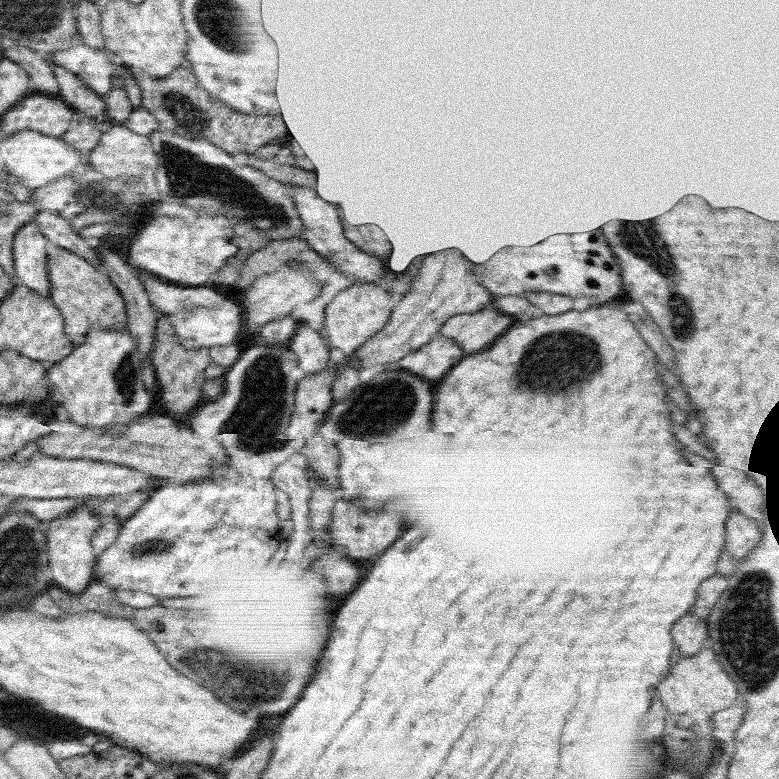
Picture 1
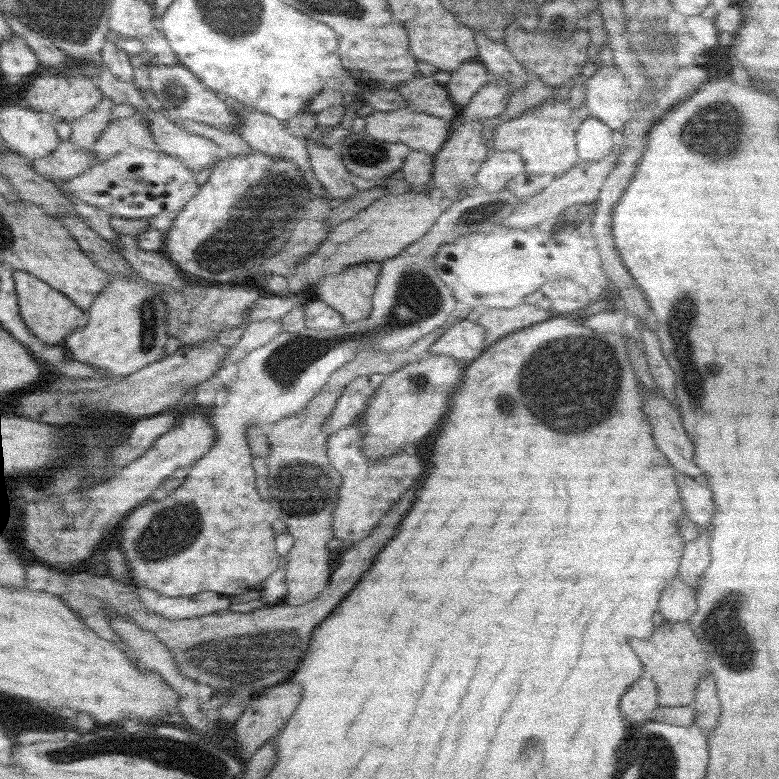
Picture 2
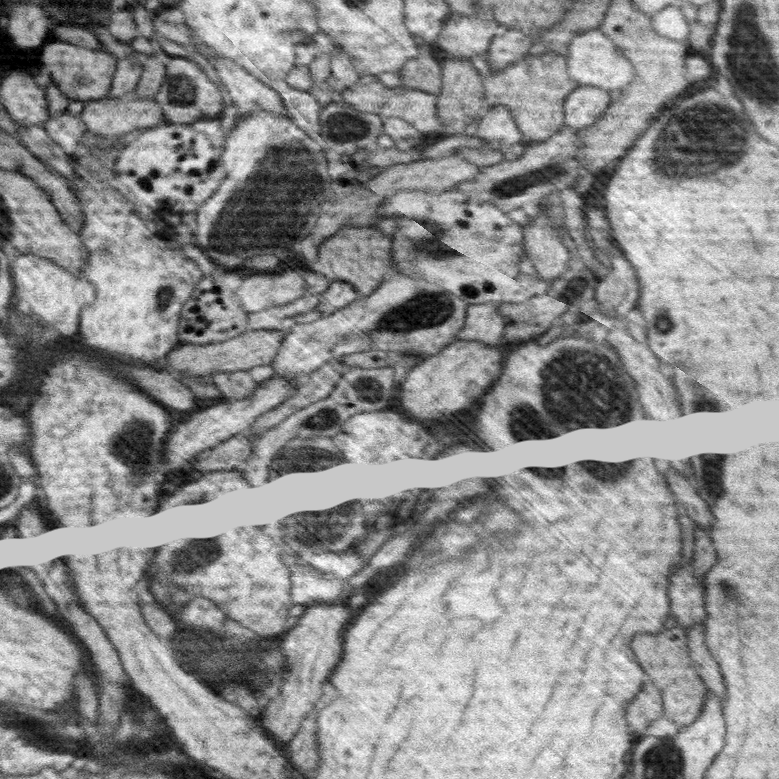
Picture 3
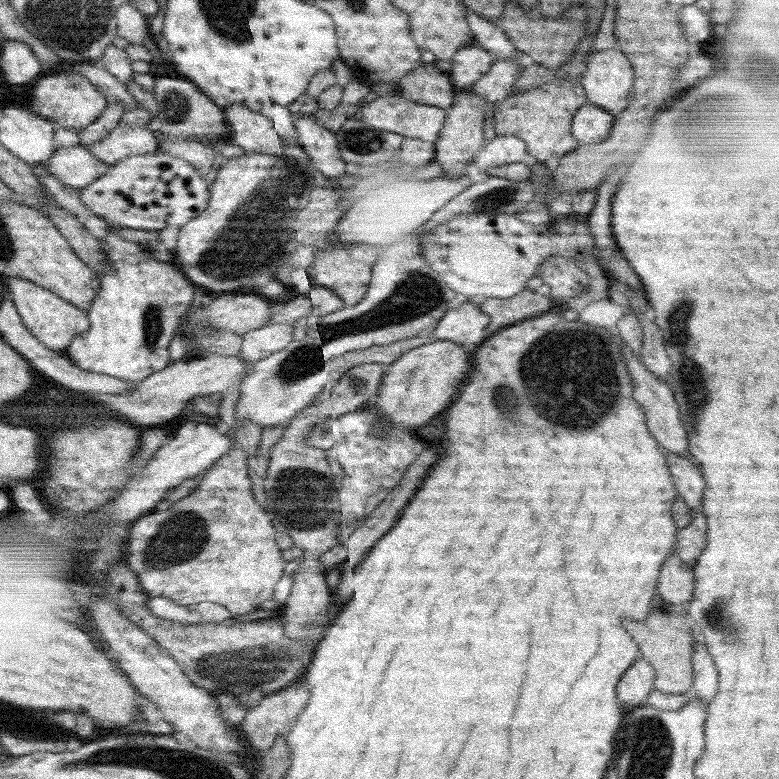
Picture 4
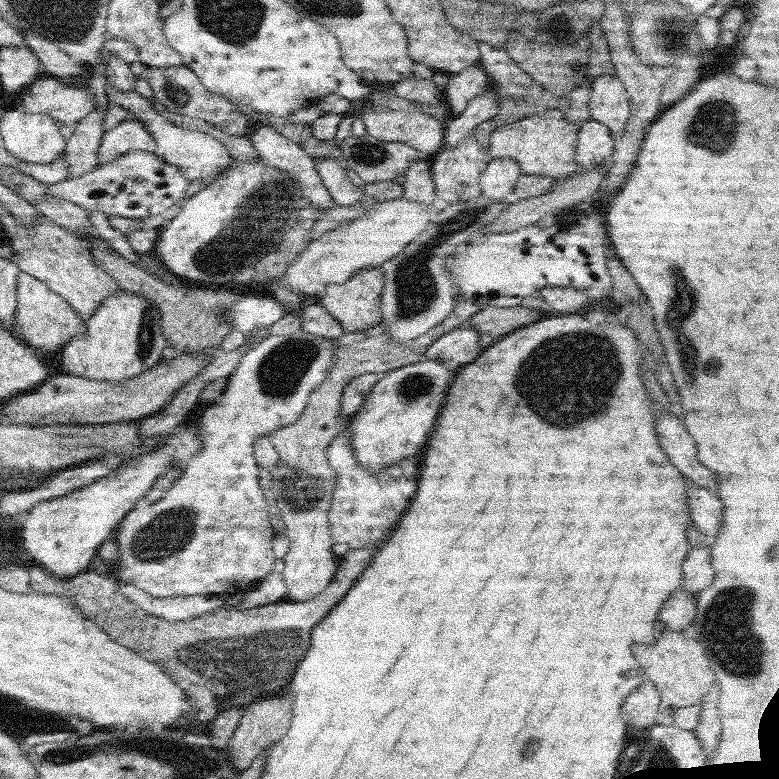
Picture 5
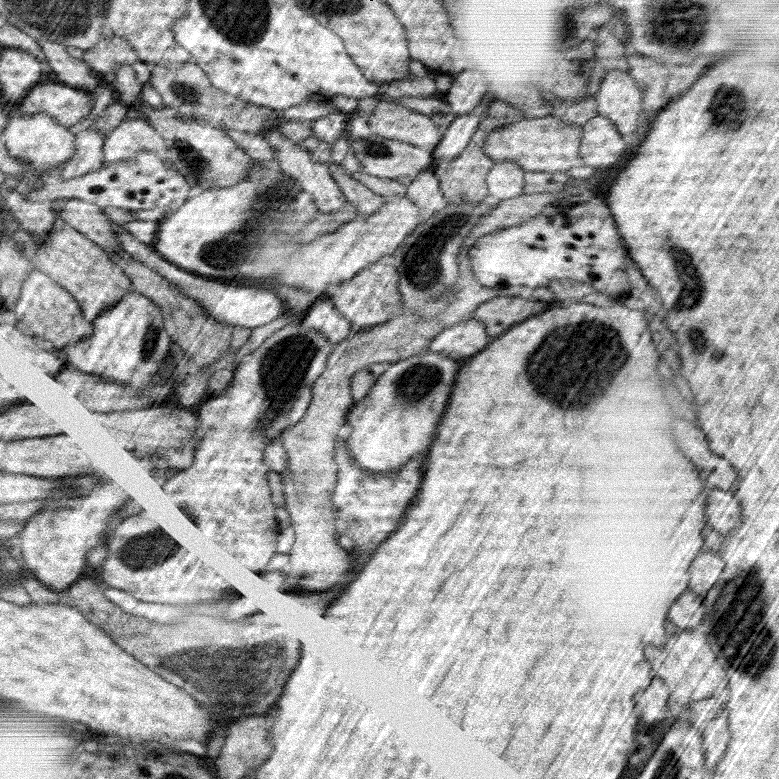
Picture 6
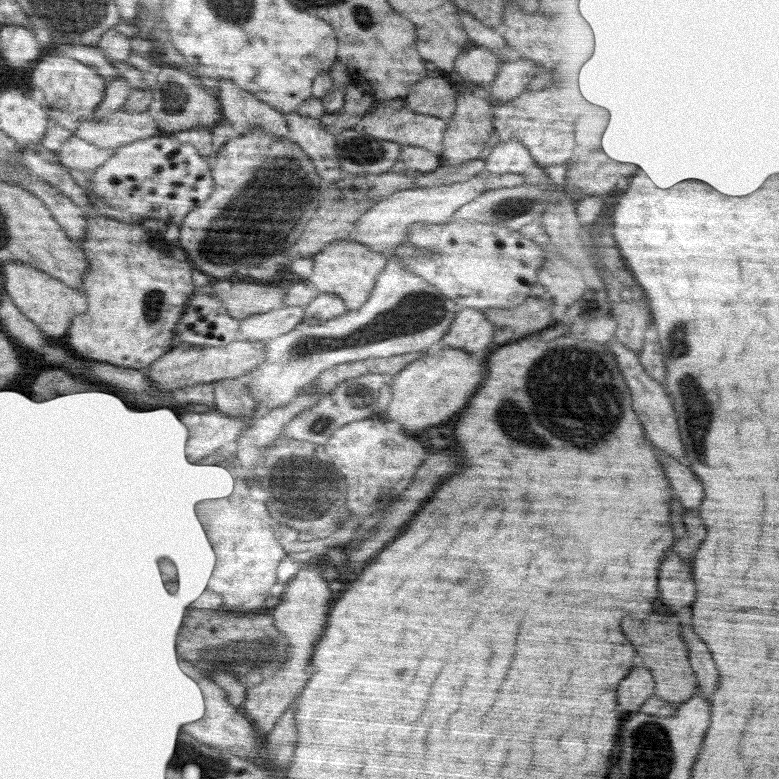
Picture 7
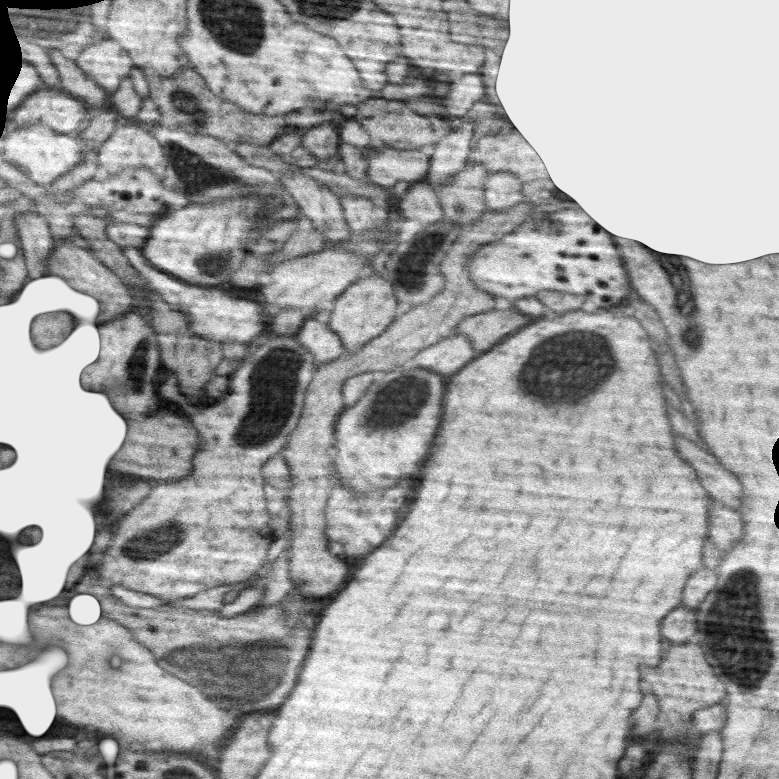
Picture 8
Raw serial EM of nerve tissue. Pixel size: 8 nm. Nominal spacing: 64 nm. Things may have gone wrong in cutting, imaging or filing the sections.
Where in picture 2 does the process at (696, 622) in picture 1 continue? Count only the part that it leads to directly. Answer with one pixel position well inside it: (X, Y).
(679, 602)

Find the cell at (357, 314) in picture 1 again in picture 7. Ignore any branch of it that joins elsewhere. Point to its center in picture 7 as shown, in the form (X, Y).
(346, 268)

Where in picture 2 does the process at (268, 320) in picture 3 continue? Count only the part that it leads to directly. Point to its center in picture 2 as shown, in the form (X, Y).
(254, 336)

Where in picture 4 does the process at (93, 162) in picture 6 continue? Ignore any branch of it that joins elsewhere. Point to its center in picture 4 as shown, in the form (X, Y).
(96, 132)

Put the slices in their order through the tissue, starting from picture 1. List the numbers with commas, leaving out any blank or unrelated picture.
1, 8, 6, 5, 2, 4, 7, 3

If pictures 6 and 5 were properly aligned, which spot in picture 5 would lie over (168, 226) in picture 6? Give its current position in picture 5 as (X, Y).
(162, 233)

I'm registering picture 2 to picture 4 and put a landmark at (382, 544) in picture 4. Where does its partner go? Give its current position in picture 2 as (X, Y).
(384, 555)

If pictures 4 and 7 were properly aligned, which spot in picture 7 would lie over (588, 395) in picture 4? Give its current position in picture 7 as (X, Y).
(590, 406)

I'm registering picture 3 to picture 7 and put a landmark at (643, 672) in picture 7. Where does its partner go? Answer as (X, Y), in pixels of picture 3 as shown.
(657, 697)

